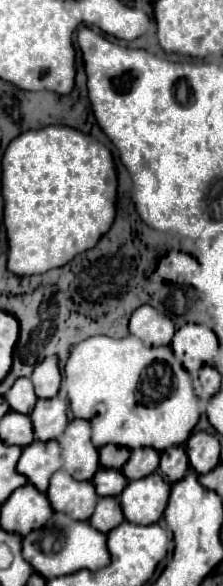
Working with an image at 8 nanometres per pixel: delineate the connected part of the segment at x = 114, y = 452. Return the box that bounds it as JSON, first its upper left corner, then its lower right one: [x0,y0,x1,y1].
[99,445,131,469]

